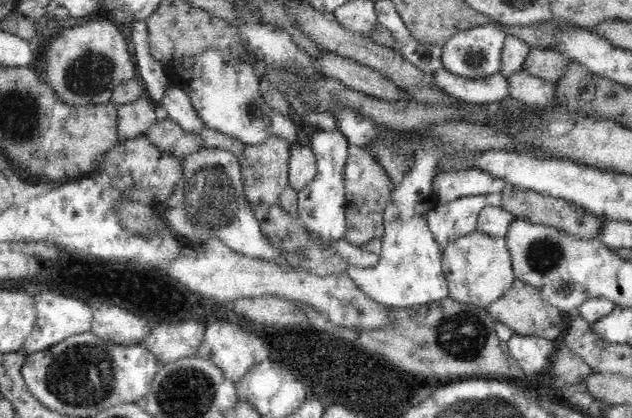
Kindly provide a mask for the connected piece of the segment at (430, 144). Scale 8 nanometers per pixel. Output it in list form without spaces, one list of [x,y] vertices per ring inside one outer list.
[[[418,139],[415,143],[399,145],[401,151],[411,149],[411,159],[413,166],[405,172],[403,184],[393,190],[390,204],[384,208],[382,249],[377,266],[364,269],[355,265],[348,265],[349,276],[361,291],[365,292],[370,299],[379,302],[386,307],[403,309],[415,305],[426,305],[430,302],[443,300],[448,297],[448,282],[442,274],[442,250],[439,243],[435,240],[433,233],[429,230],[426,221],[427,213],[439,204],[436,193],[432,189],[433,179],[439,175],[438,166],[446,159],[446,148],[448,146],[439,139]]]

